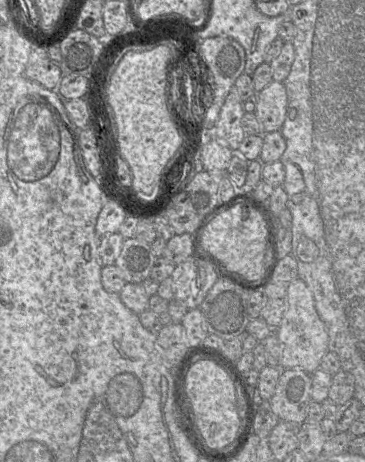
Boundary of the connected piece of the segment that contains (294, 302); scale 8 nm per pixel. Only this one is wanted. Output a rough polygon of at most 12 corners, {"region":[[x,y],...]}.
{"region":[[287,284],[280,369],[312,374],[329,336],[311,290]]}

